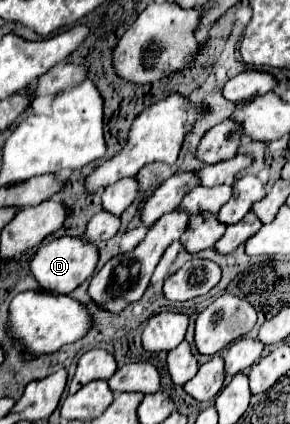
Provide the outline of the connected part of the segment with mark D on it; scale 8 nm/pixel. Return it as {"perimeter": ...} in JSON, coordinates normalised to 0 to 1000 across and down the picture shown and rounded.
{"perimeter":[[[221,557],[138,580],[97,627],[103,627],[103,646],[131,660],[138,684],[172,693],[241,693],[297,656],[317,651],[331,623],[338,623],[338,585],[324,575],[290,571],[283,561]]]}

